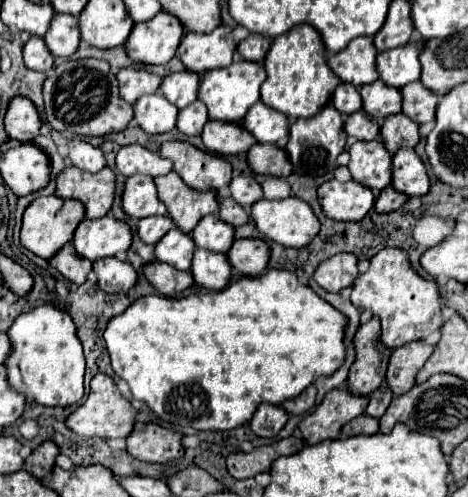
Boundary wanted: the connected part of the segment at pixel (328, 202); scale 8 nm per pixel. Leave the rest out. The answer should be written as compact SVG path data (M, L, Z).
M329 180L319 186L319 204L325 216L337 222L357 222L373 208L373 194L367 186L349 182Z

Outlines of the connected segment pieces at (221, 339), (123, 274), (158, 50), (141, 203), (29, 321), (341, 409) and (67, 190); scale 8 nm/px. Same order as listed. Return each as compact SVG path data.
M273 268L261 276L255 276L255 278L241 278L219 292L191 294L185 298L165 298L159 294L143 296L135 304L131 304L123 314L115 316L109 322L103 336L107 342L109 356L111 356L111 366L113 366L115 374L129 384L133 398L147 402L147 406L165 422L175 424L175 426L183 426L183 428L191 426L195 430L231 430L241 424L247 424L261 402L281 404L289 398L299 396L315 378L331 376L345 362L345 356L347 356L345 316L341 316L341 312L337 312L331 304L325 304L325 300L321 300L321 296L317 296L313 292L313 288L309 288L307 284L301 284L293 272L281 270L281 268Z
M101 258L93 262L93 272L97 274L97 286L107 294L127 292L137 282L133 266L119 258Z
M159 12L155 18L133 26L125 42L125 52L129 60L143 66L167 64L175 56L181 34L181 22L167 12Z
M129 176L121 200L129 218L161 216L167 212L165 204L157 198L157 188L151 176Z
M39 306L21 314L9 328L11 352L5 360L9 388L41 406L71 406L83 398L85 358L71 316L55 306Z
M347 388L329 390L323 402L299 424L301 436L305 438L307 444L337 438L343 424L351 422L355 416L365 412L367 402L369 396L353 394Z
M69 166L55 178L55 184L59 198L77 198L85 204L85 218L101 218L111 210L115 174L107 166L97 174Z

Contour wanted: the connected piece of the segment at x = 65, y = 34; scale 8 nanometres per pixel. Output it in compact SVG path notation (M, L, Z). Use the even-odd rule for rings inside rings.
M55 14L45 34L45 44L53 56L69 58L79 46L79 26L77 18L69 14Z

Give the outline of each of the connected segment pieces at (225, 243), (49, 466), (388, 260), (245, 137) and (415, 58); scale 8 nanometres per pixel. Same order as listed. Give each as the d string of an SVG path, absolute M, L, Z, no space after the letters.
M215 214L201 218L191 236L197 248L211 252L227 252L235 240L233 226L221 222Z
M47 440L41 446L37 446L31 452L31 456L25 460L25 470L31 472L39 480L49 478L53 472L57 454L59 454L59 446L55 446L55 442L51 442L51 440Z
M385 248L371 258L369 270L353 282L351 302L357 308L373 310L373 314L381 318L381 342L391 350L413 340L423 340L443 326L443 300L437 280L419 276L401 248Z
M207 122L201 134L205 148L219 156L235 156L247 152L257 140L237 124Z
M421 42L405 44L377 54L379 78L391 88L403 88L405 84L419 80L421 76L419 52L421 52Z

